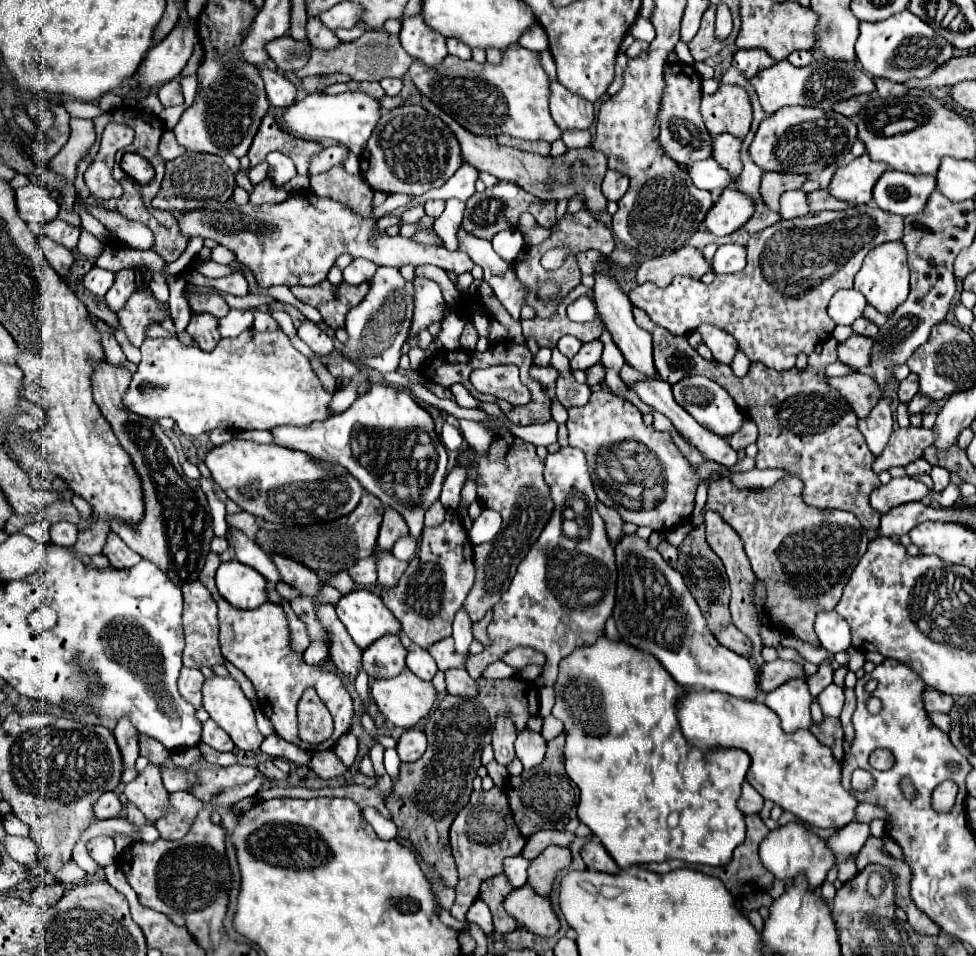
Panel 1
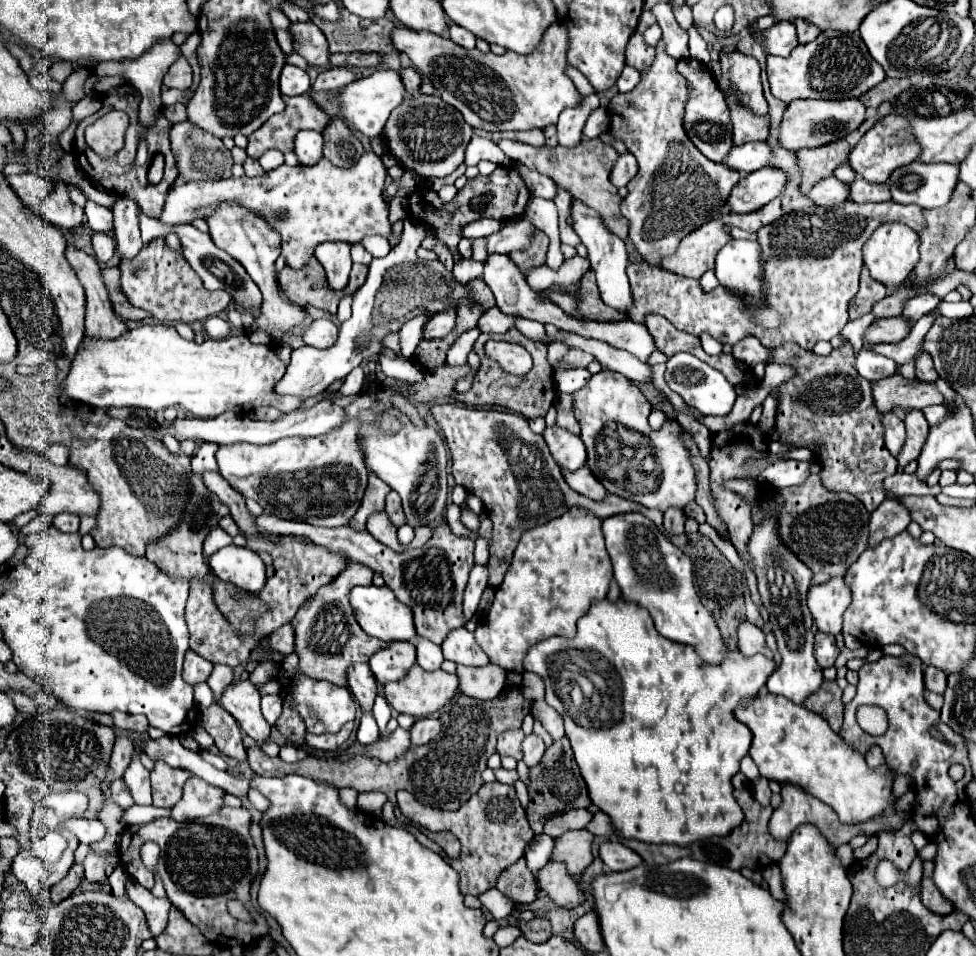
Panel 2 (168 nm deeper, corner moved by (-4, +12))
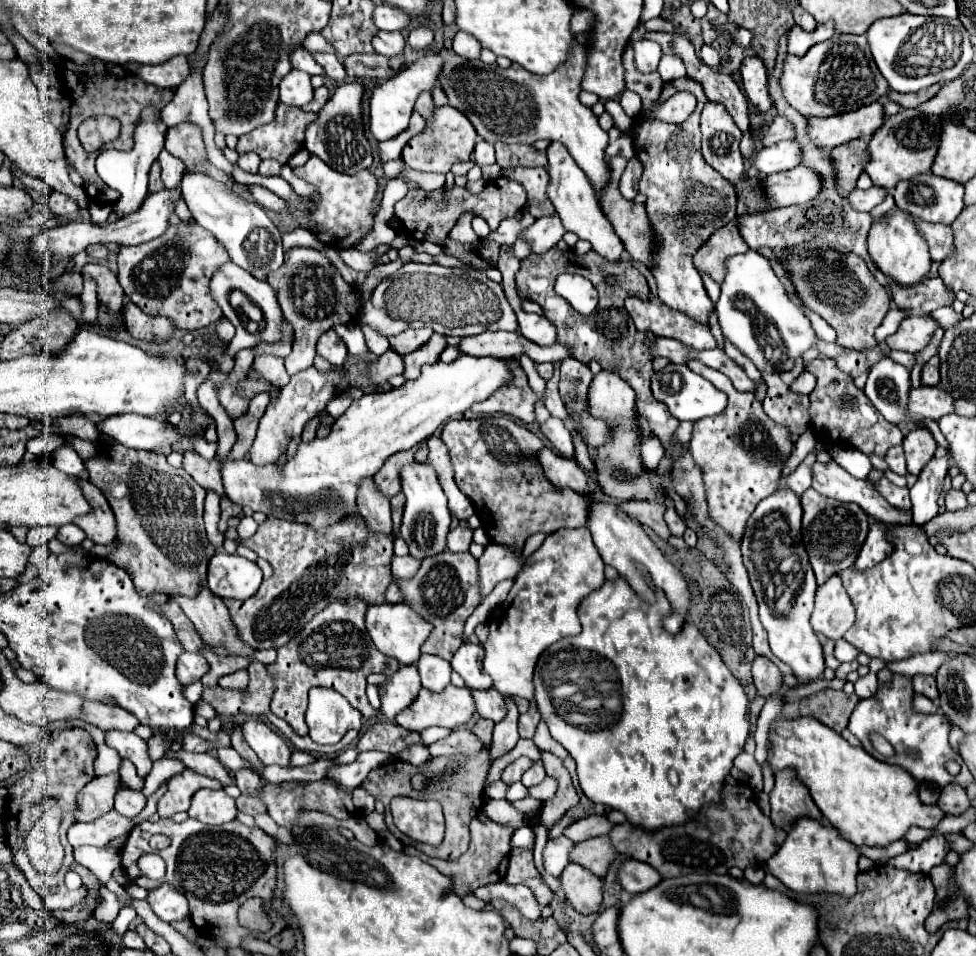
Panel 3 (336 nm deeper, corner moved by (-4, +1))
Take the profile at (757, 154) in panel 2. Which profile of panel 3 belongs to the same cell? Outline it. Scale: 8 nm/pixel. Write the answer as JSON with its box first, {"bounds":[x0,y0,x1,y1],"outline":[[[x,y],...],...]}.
{"bounds":[752,139,802,175],"outline":[[[794,139],[792,141],[780,141],[776,145],[760,149],[752,161],[758,167],[758,171],[764,175],[794,169],[802,163],[802,145]]]}

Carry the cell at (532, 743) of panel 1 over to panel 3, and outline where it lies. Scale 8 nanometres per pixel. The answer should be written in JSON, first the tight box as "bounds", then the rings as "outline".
{"bounds":[522,761,546,787],"outline":[[[534,761],[532,767],[522,775],[522,783],[524,783],[526,787],[534,787],[534,785],[542,783],[544,777],[546,777],[546,773],[544,773],[544,765],[542,765],[542,761]]]}

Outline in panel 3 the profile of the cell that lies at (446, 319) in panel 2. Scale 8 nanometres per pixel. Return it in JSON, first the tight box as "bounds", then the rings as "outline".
{"bounds":[390,329,434,355],"outline":[[[406,329],[400,335],[390,337],[390,347],[398,353],[398,355],[406,355],[414,349],[418,349],[422,343],[426,343],[426,339],[430,339],[434,331],[432,329]]]}

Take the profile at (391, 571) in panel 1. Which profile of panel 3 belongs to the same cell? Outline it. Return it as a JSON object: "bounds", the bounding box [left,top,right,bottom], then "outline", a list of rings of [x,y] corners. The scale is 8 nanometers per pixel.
{"bounds":[358,477,392,533],"outline":[[[366,477],[358,483],[358,511],[368,521],[372,531],[378,533],[390,533],[392,531],[392,519],[390,519],[390,499],[378,491],[372,477]]]}

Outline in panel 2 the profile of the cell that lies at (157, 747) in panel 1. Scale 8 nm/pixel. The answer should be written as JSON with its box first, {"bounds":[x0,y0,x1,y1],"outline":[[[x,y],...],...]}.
{"bounds":[114,712,150,734],"outline":[[[114,712],[114,726],[118,726],[118,728],[124,728],[124,730],[130,730],[130,732],[136,732],[136,734],[148,734],[148,728],[150,728],[150,724],[148,724],[148,720],[146,720],[146,716],[142,716],[142,714],[136,714],[136,716],[132,716],[132,714],[124,714],[124,712]]]}

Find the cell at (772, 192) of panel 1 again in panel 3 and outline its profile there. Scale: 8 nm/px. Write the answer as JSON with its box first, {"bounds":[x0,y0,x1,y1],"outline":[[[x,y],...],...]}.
{"bounds":[832,139,870,195],"outline":[[[856,139],[832,149],[832,157],[836,163],[838,173],[838,191],[840,195],[850,195],[856,189],[856,181],[862,175],[870,155],[868,155],[868,141]]]}

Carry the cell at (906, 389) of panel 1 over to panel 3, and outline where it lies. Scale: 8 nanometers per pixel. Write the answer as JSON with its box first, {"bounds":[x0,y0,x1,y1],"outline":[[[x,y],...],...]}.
{"bounds":[922,355,940,385],"outline":[[[934,355],[922,369],[922,385],[938,385],[940,383],[940,357]]]}

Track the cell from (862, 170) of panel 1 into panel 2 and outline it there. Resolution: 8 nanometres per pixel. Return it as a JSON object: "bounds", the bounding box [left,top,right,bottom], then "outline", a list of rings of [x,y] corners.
{"bounds":[850,114,918,184],"outline":[[[890,114],[890,116],[882,118],[880,122],[876,122],[860,138],[860,142],[850,152],[850,168],[856,172],[856,176],[860,176],[860,178],[864,178],[866,182],[872,182],[872,184],[882,184],[882,182],[888,180],[888,176],[896,168],[910,164],[918,158],[918,144],[894,144],[894,140],[902,134],[902,124],[906,124],[904,116]]]}

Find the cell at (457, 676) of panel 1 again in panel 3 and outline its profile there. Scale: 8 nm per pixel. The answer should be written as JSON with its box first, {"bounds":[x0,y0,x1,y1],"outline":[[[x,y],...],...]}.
{"bounds":[472,689,506,723],"outline":[[[490,689],[490,691],[472,691],[472,697],[476,701],[476,711],[480,717],[490,719],[494,723],[502,721],[506,717],[506,703],[504,697]]]}

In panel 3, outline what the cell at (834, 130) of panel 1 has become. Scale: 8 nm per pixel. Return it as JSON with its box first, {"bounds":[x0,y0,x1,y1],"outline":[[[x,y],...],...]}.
{"bounds":[810,101,884,149],"outline":[[[874,101],[856,111],[826,119],[810,117],[810,137],[826,149],[834,149],[852,139],[872,135],[884,123],[884,107]]]}

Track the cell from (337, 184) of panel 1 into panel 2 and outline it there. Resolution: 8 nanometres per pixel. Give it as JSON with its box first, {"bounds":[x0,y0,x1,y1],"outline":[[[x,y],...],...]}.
{"bounds":[322,118,364,168],"outline":[[[334,118],[330,120],[326,132],[322,134],[326,144],[324,144],[324,156],[340,168],[350,168],[356,158],[364,152],[362,142],[358,140],[358,136],[340,120]]]}

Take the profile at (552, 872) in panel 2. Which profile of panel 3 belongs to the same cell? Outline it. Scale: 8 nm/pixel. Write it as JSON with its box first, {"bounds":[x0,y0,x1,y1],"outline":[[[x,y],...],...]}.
{"bounds":[560,863,604,913],"outline":[[[570,863],[566,871],[560,875],[562,889],[566,891],[568,903],[578,913],[596,913],[602,905],[602,887],[604,879],[588,871],[578,863]]]}

